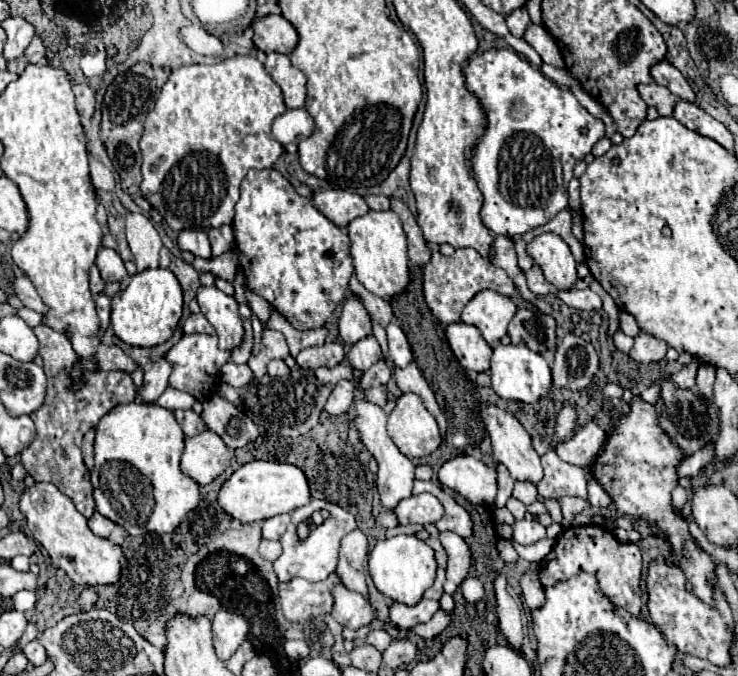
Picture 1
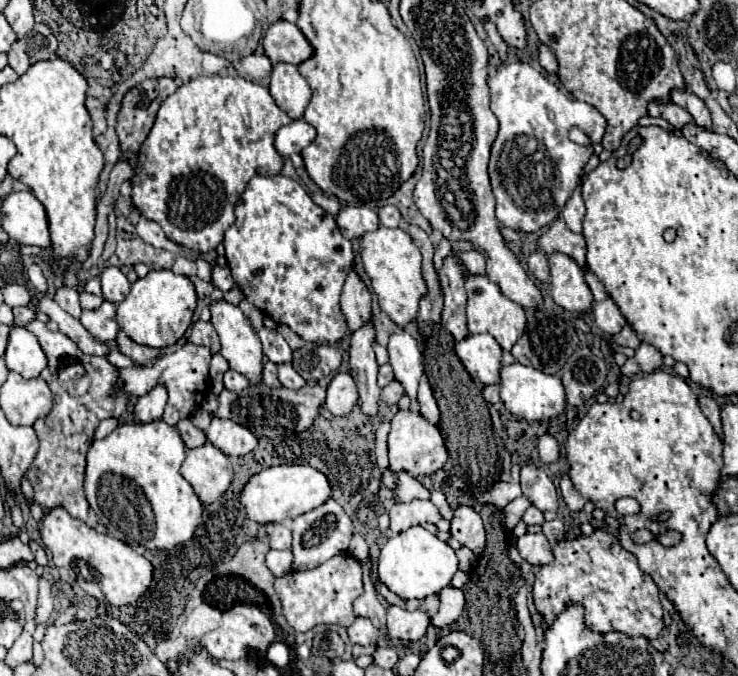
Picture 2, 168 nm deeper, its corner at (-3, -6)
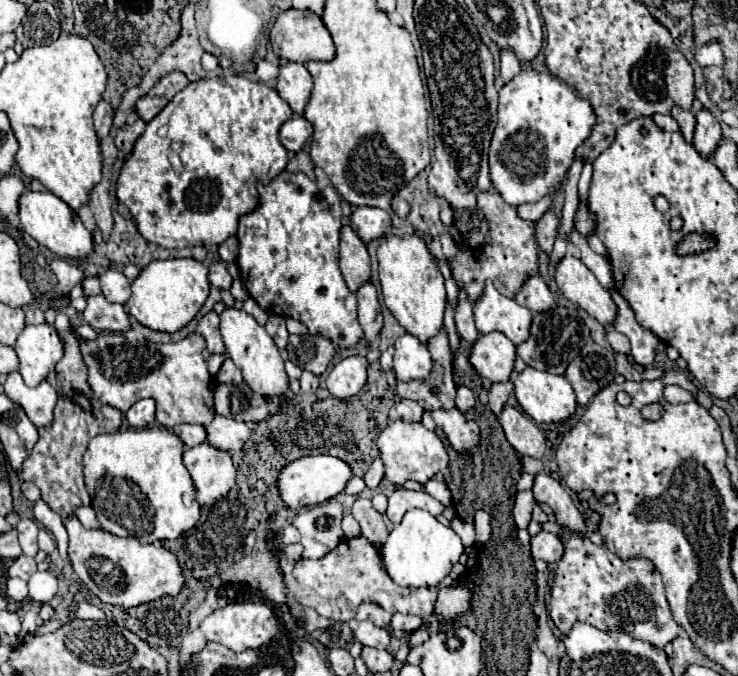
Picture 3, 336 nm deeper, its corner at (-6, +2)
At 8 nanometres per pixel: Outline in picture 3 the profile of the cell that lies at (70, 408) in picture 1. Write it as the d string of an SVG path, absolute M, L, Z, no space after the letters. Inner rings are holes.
M60 332L60 336L66 344L66 350L62 360L56 364L58 404L54 408L54 424L40 430L40 440L22 464L20 480L34 482L42 492L42 500L66 520L74 508L90 506L90 496L86 492L82 474L82 456L88 448L88 442L98 434L116 432L122 424L122 412L118 408L104 406L100 400L94 398L86 382L86 368L74 332Z

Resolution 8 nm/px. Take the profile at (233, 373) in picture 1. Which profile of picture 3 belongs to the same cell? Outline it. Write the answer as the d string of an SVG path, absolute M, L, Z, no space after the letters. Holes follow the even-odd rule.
M226 358L220 372L216 374L216 380L224 382L224 384L240 384L242 382L242 372L230 358Z

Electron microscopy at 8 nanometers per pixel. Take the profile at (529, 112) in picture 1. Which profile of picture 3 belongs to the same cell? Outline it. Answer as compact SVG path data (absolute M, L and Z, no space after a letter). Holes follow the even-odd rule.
M524 66L522 72L500 90L498 106L498 124L494 128L490 144L490 182L500 192L506 204L520 206L526 202L538 202L546 194L552 194L560 188L570 164L574 162L576 148L590 136L590 128L596 124L596 114L592 106L580 98L572 88L560 82L556 76L538 72L530 66Z

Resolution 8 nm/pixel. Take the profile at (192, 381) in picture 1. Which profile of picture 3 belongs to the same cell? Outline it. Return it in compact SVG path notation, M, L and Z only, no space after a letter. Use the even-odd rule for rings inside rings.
M100 332L96 336L96 340L86 340L78 334L76 334L76 338L78 338L78 346L82 352L84 364L88 368L90 388L102 404L112 404L114 408L126 412L134 402L138 402L142 398L154 398L156 420L166 428L172 428L180 422L208 426L214 420L214 414L216 414L214 412L214 386L216 386L216 382L210 376L208 366L206 366L210 352L206 350L202 336L188 334L184 340L170 342L170 344L156 344L156 342L148 342L148 340L128 340L128 336L124 336L124 334L108 334L108 332Z

